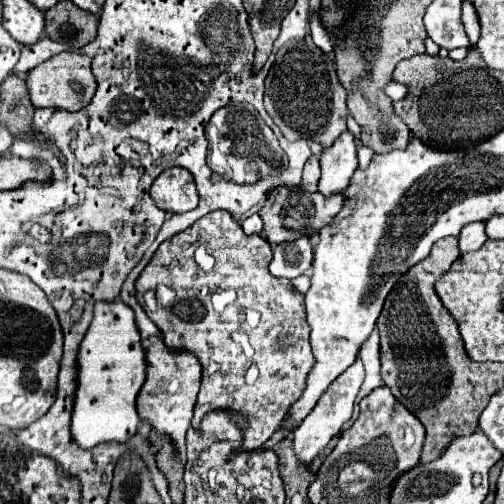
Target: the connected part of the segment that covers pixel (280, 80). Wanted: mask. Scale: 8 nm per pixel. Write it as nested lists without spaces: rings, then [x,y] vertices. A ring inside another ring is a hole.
[[[305,37],[301,41],[291,41],[289,45],[283,45],[277,51],[275,63],[273,63],[273,67],[265,79],[265,109],[289,141],[311,139],[311,141],[321,143],[323,149],[327,149],[347,129],[347,125],[345,125],[345,121],[347,121],[345,89],[341,87],[341,83],[337,79],[333,61],[313,45],[311,37]]]

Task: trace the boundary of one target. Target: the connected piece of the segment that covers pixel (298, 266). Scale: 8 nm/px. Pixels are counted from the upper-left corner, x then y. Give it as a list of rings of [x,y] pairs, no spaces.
[[[299,237],[289,245],[273,245],[271,249],[273,261],[269,263],[269,271],[275,277],[295,279],[313,265],[313,249],[307,237]]]

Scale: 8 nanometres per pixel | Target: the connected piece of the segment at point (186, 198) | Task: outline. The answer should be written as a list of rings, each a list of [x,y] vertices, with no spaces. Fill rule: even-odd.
[[[171,167],[163,171],[153,181],[149,193],[157,207],[167,213],[187,213],[199,203],[193,175],[183,167]]]

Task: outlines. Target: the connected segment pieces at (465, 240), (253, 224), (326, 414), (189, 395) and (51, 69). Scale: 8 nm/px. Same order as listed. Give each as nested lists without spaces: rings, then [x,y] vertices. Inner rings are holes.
[[[469,223],[461,229],[457,241],[459,241],[459,251],[461,253],[469,253],[469,251],[477,251],[483,243],[485,243],[487,235],[485,235],[485,225],[483,223]]]
[[[257,213],[251,215],[251,217],[247,217],[241,227],[243,227],[243,231],[245,231],[247,235],[253,235],[253,233],[261,233],[261,231],[263,231],[263,223],[261,223],[261,217],[259,217]]]
[[[357,359],[345,373],[341,373],[341,377],[337,377],[337,381],[333,381],[329,385],[329,389],[325,389],[325,393],[321,395],[317,405],[311,409],[311,413],[301,421],[301,425],[293,433],[293,449],[295,449],[299,463],[303,463],[303,465],[311,463],[329,445],[329,441],[341,431],[341,427],[351,419],[353,403],[355,403],[355,397],[359,393],[363,379],[365,379],[363,365]]]
[[[149,337],[151,345],[147,349],[147,379],[137,395],[137,413],[147,421],[157,433],[167,435],[179,455],[185,451],[185,433],[191,427],[193,407],[201,383],[201,363],[195,353],[185,349],[169,349],[163,337]]]
[[[59,53],[51,59],[47,59],[45,63],[33,67],[27,73],[27,89],[29,89],[29,97],[35,109],[39,107],[53,107],[53,109],[67,109],[67,111],[77,111],[83,109],[93,93],[95,93],[95,77],[91,73],[91,59],[87,55],[79,55],[79,53]]]

